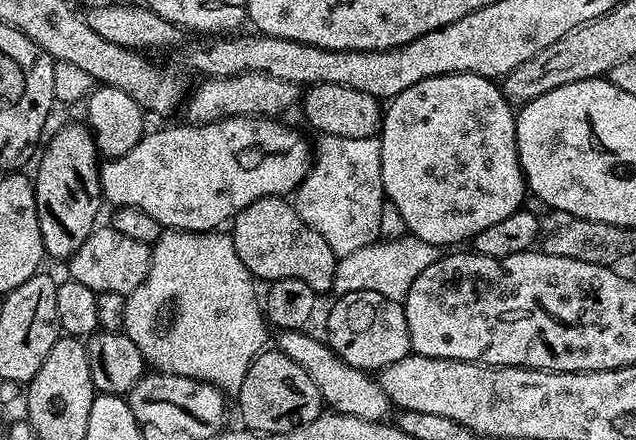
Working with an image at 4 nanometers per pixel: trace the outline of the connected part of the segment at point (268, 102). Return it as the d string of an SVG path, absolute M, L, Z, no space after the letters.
M243 73L233 77L206 77L201 85L187 98L187 120L193 125L205 125L227 117L279 118L287 109L297 108L302 97L301 86L286 79L274 79L265 73Z

